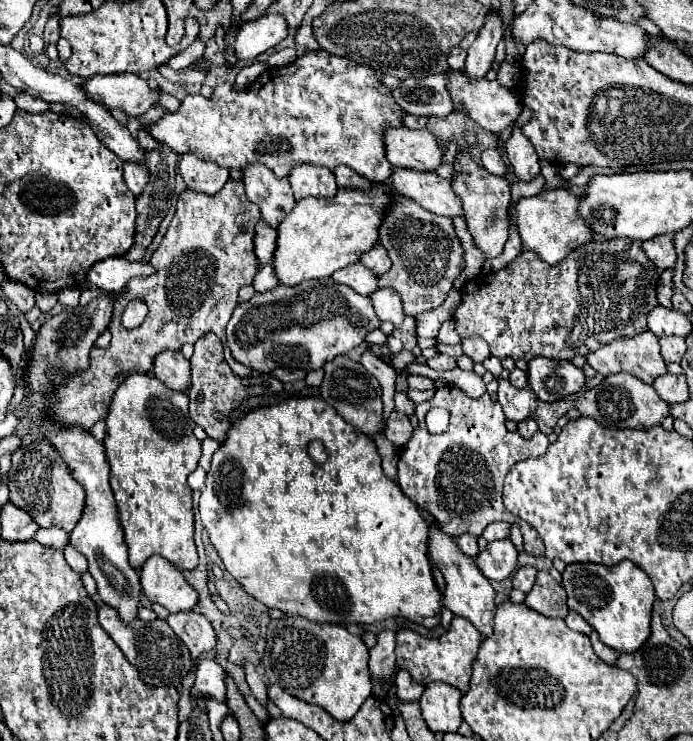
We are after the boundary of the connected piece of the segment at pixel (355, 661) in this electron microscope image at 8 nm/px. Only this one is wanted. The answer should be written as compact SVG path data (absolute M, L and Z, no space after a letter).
M288 615L268 625L262 657L268 681L294 697L316 703L338 721L348 721L372 695L368 649L360 637L332 623L314 623L300 615Z

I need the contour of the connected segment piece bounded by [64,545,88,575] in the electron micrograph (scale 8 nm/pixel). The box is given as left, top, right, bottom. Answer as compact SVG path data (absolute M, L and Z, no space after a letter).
M68 545L68 547L64 549L64 557L66 557L68 565L70 565L78 575L84 575L84 571L88 571L88 567L84 565L84 555L78 553L72 545Z

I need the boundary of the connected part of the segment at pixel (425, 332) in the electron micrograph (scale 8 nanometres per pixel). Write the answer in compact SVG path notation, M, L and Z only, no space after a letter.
M452 289L448 293L444 305L440 305L440 307L428 311L428 313L420 313L420 317L416 317L416 335L418 337L436 337L440 325L444 321L452 319L456 305L460 305L460 291Z

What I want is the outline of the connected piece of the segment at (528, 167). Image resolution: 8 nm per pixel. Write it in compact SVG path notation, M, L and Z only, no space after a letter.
M514 129L504 145L508 163L514 169L514 175L522 181L530 181L534 175L540 173L538 157L534 151L534 145L520 133L520 129Z

